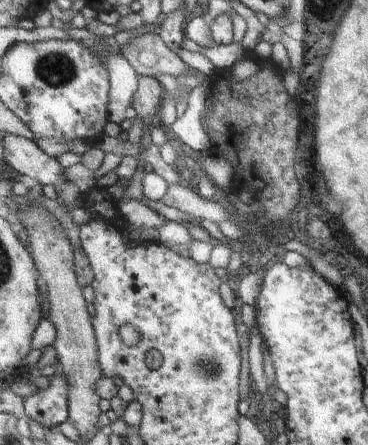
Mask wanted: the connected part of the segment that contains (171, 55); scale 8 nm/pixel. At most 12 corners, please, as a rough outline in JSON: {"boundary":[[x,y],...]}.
{"boundary":[[157,34],[122,51],[144,76],[194,72]]}

